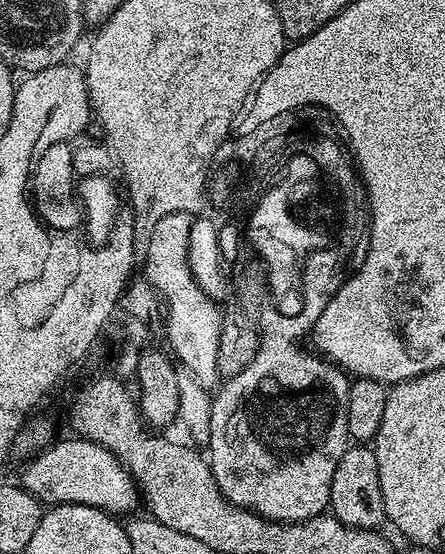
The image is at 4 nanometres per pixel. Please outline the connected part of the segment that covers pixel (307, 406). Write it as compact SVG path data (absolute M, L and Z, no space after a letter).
M289 282L285 289L289 291L291 300L298 302L292 309L284 306L273 306L270 302L254 302L251 306L248 306L248 313L254 319L260 337L250 363L242 370L237 370L232 377L225 379L217 387L216 393L218 395L216 393L213 395L208 461L212 472L216 476L216 484L220 488L220 492L232 504L236 504L245 510L250 510L252 513L258 514L271 522L303 522L309 518L315 518L317 514L327 513L330 504L330 493L332 492L332 475L336 473L336 464L340 464L340 456L344 456L347 446L351 445L352 439L348 432L348 392L350 391L351 379L345 370L341 370L340 367L335 366L332 362L323 360L317 353L311 352L309 349L306 351L298 343L305 334L307 337L313 331L319 309L306 303L310 298L309 292L306 291L309 289L299 288L295 282Z

